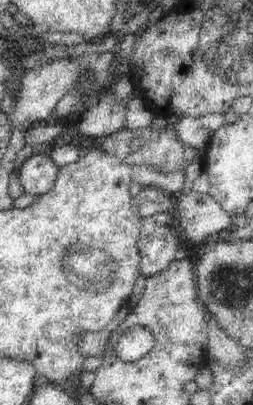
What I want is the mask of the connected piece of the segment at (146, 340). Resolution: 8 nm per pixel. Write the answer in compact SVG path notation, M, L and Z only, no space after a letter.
M141 325L128 328L127 332L122 334L118 341L114 352L122 362L136 362L155 346L154 335Z

